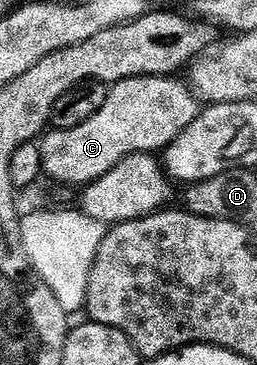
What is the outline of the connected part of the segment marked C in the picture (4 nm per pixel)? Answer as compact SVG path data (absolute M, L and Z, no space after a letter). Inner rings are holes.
M158 76L156 78L128 78L122 82L115 82L109 86L107 104L91 116L79 128L67 128L66 130L50 129L40 139L41 147L41 173L46 179L58 182L61 186L77 186L84 188L99 176L107 176L115 164L119 164L124 158L132 154L153 154L164 151L165 147L172 144L191 123L196 120L203 109L202 103L196 94L184 81L176 82L173 76Z

